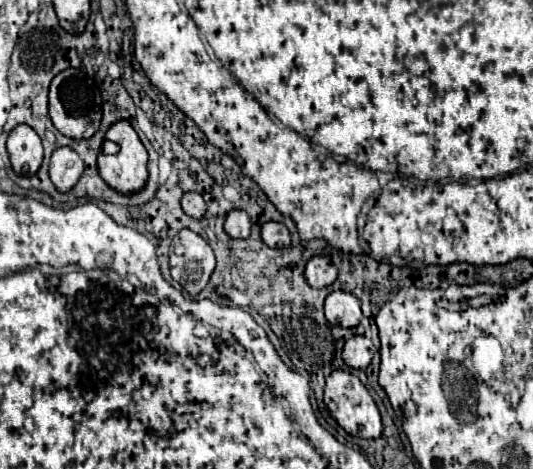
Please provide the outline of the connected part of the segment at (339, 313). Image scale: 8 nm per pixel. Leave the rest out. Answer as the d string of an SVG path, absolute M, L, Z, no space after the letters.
M331 292L325 300L325 318L341 328L355 328L361 322L361 306L353 294Z

